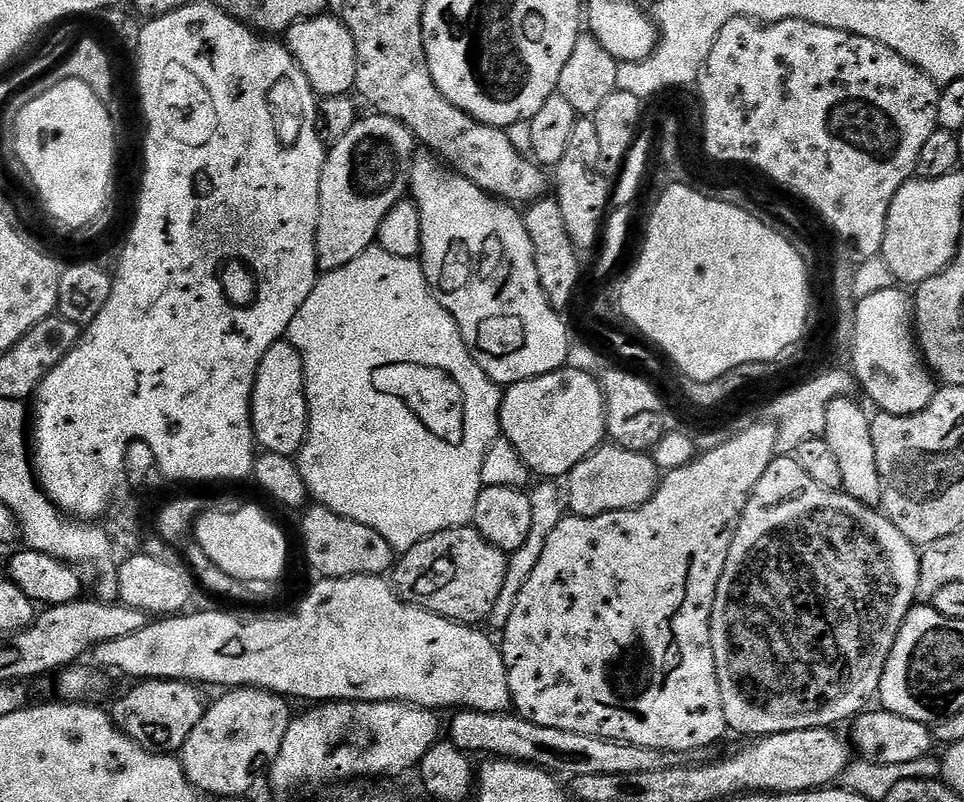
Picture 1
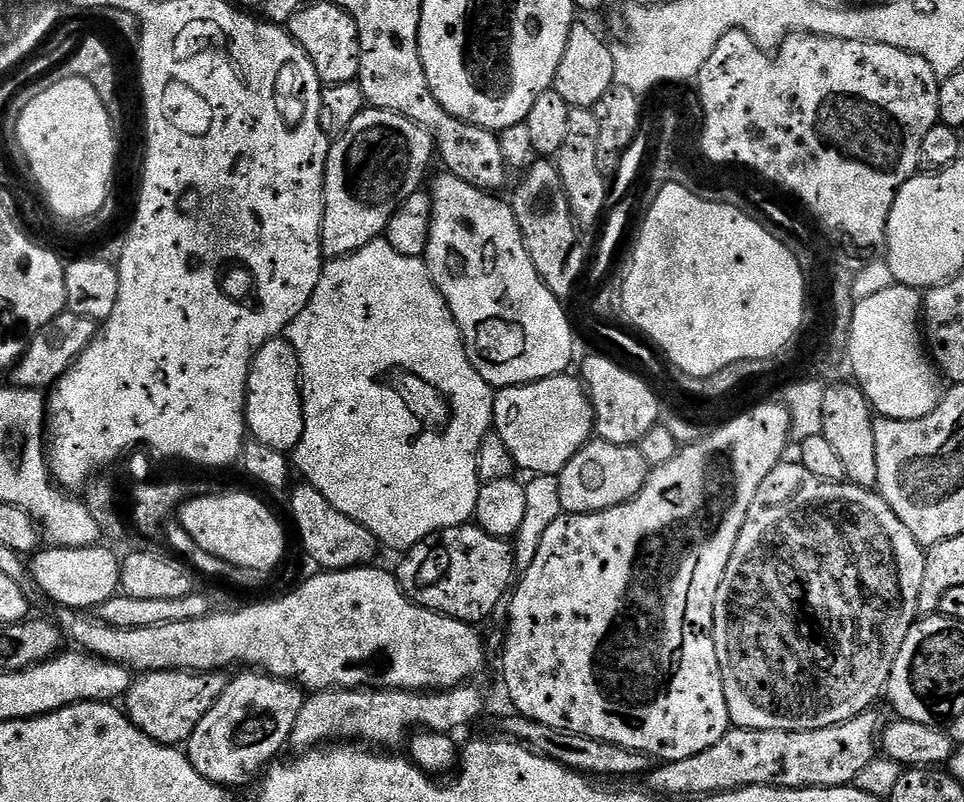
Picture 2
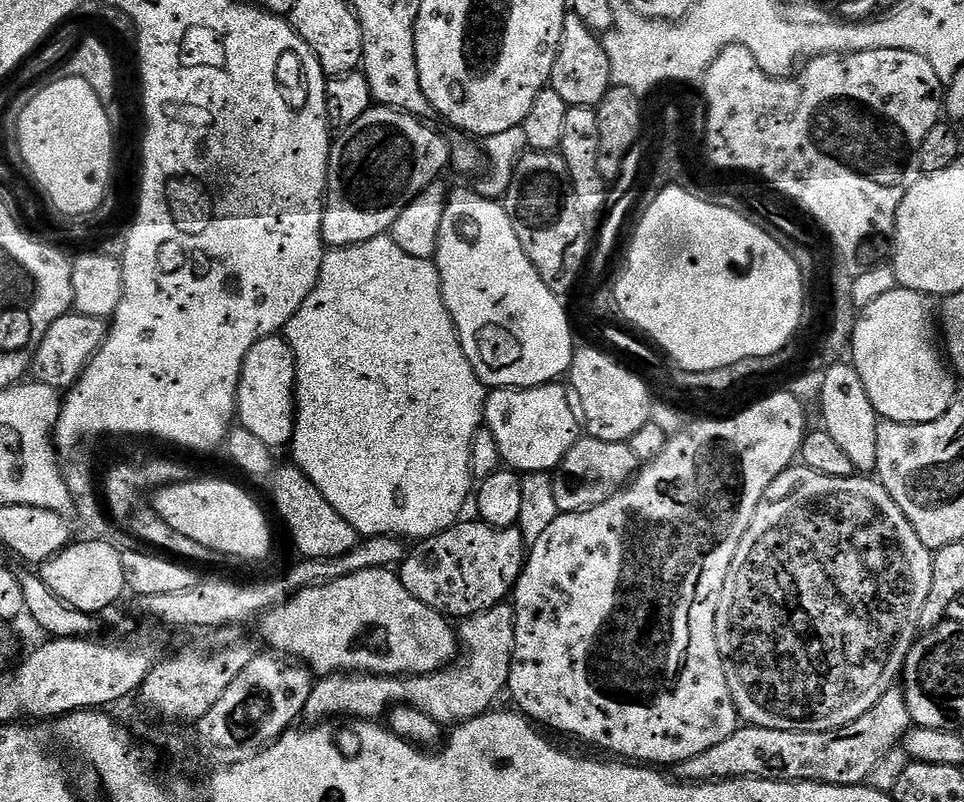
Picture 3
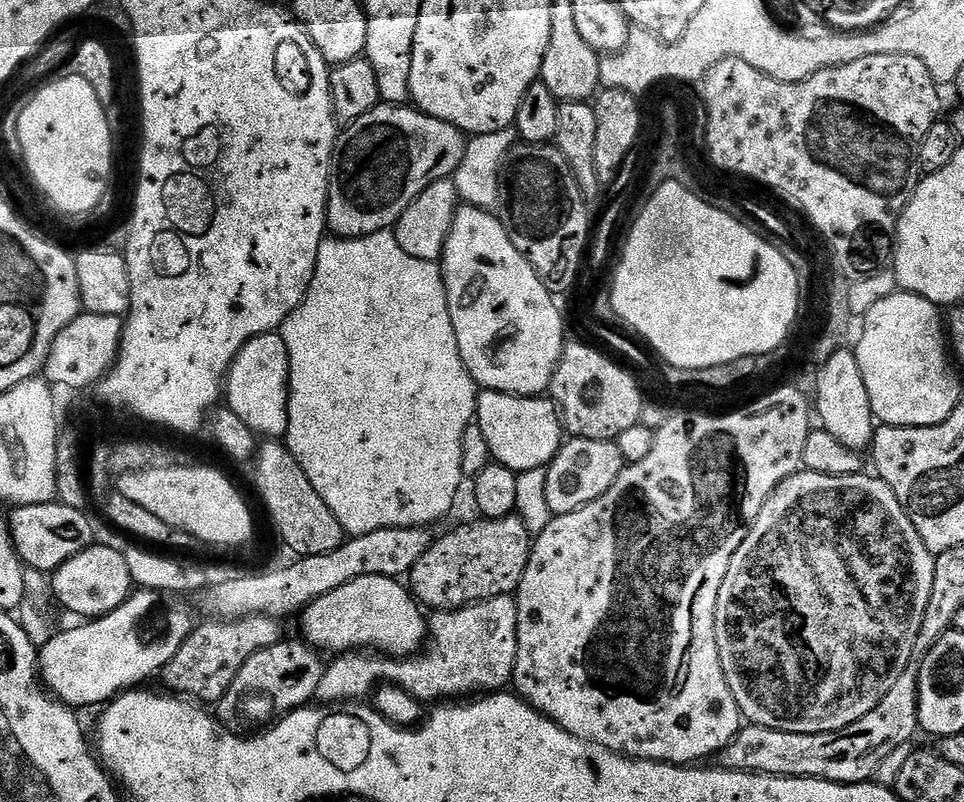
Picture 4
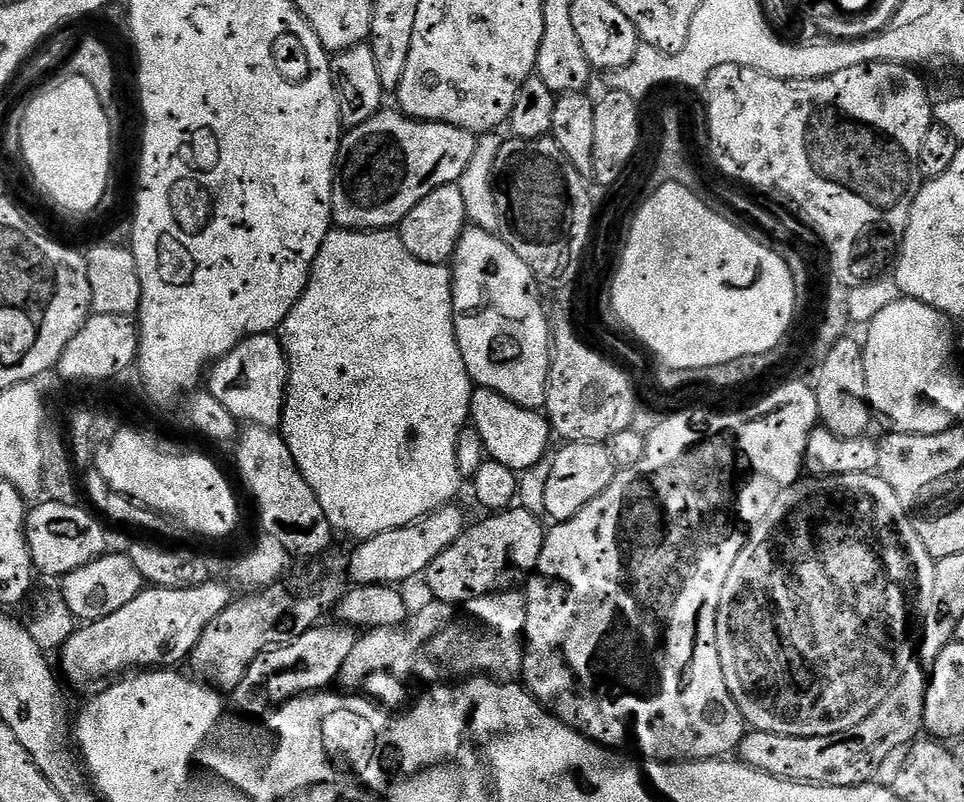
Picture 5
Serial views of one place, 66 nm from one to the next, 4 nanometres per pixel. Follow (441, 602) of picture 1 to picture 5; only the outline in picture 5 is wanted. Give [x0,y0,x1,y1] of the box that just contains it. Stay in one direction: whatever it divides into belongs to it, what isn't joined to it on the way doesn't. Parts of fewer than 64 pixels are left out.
[423,506,545,605]

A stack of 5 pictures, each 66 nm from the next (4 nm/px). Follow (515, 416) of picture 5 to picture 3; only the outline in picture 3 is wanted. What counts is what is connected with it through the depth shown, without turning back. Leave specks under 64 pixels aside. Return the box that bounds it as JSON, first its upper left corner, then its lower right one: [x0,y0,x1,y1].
[484,382,578,474]

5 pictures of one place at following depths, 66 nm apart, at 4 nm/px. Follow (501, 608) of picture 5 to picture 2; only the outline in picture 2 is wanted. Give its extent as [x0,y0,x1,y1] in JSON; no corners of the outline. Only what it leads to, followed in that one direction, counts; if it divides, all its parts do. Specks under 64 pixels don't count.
[290,683,484,750]

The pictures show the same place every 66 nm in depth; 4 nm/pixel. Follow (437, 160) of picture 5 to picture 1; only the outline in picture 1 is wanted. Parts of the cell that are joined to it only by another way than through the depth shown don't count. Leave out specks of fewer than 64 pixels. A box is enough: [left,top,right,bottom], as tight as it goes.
[316,115,418,273]

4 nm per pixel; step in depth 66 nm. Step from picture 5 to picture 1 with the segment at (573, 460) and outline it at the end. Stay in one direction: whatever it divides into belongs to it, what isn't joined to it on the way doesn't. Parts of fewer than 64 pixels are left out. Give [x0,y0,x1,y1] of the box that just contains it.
[566,442,662,516]

